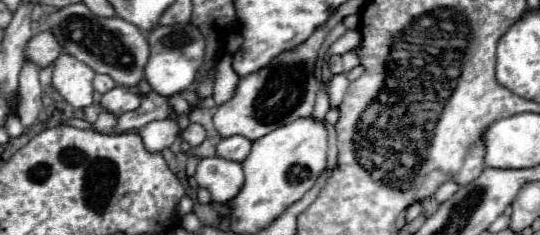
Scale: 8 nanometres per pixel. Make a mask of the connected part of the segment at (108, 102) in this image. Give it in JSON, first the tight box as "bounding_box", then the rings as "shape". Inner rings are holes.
{"bounding_box":[100,87,142,117],"shape":[[[114,87],[112,91],[104,93],[102,95],[102,101],[100,105],[108,111],[112,111],[116,117],[126,113],[126,111],[134,111],[140,107],[140,101],[142,97],[134,91],[128,91],[128,89],[122,89],[122,87]]]}

